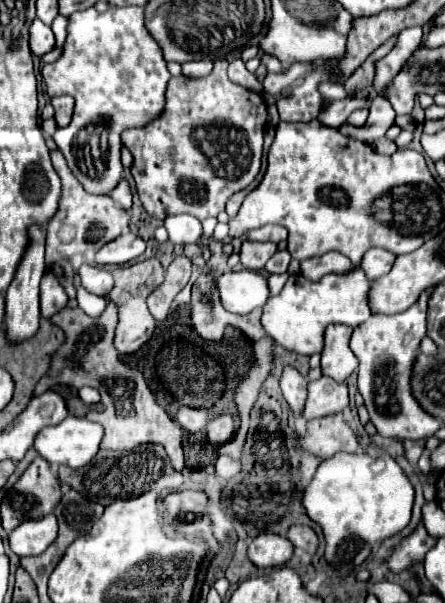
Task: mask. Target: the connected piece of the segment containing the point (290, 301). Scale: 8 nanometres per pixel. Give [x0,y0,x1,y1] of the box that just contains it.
[261,267,371,355]

